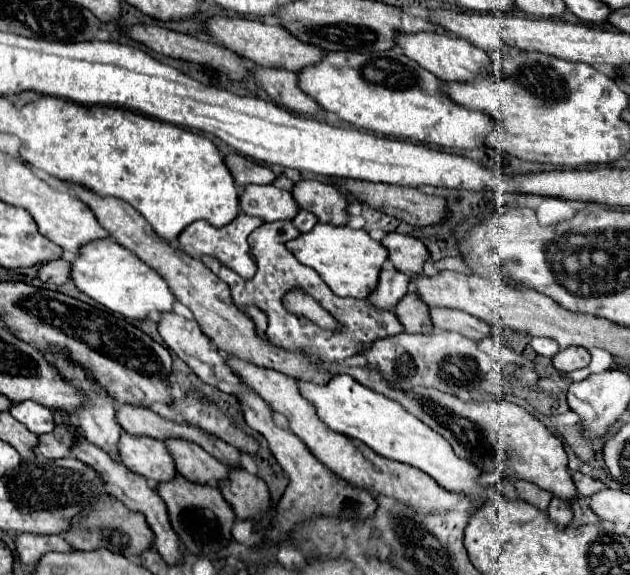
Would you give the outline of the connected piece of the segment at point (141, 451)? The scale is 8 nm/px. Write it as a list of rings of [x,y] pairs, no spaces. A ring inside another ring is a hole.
[[[123,435],[119,455],[127,469],[143,475],[149,483],[167,483],[177,475],[175,459],[163,441]]]

